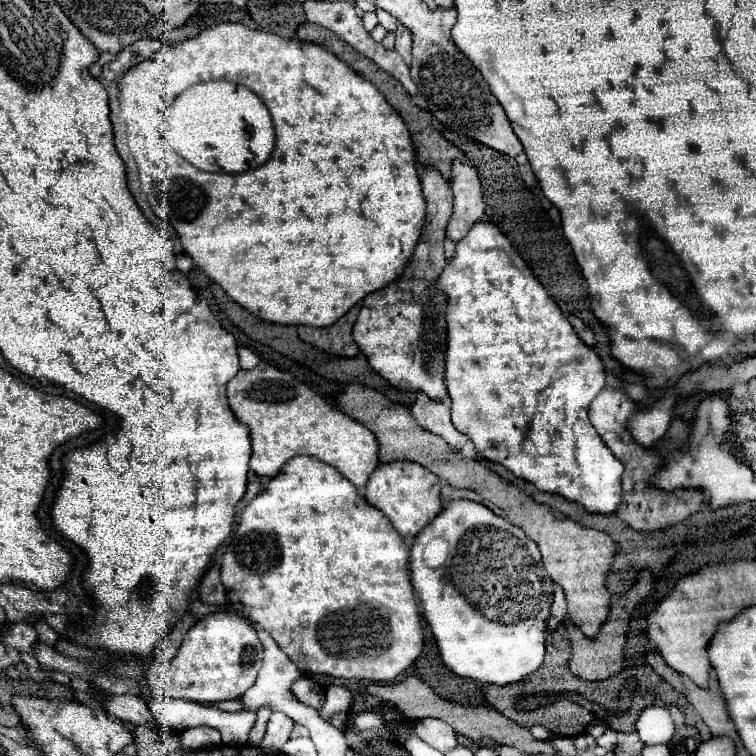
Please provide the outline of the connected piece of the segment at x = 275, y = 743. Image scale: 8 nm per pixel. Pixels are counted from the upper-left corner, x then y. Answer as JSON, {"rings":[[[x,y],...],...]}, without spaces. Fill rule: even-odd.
{"rings":[[[274,712],[270,722],[268,722],[268,730],[266,730],[266,736],[264,740],[258,744],[260,750],[264,752],[278,752],[282,750],[282,746],[288,742],[290,738],[290,732],[292,732],[292,726],[294,726],[294,720],[288,718],[286,714],[282,712]]]}

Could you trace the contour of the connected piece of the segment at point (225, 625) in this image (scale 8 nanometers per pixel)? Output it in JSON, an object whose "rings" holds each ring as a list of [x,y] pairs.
{"rings":[[[234,612],[208,614],[206,618],[198,620],[184,634],[184,640],[182,640],[176,656],[170,660],[170,664],[162,676],[164,680],[160,682],[158,692],[162,692],[164,696],[182,698],[182,700],[198,702],[198,704],[214,704],[214,702],[222,702],[222,700],[236,700],[256,682],[258,670],[262,666],[262,654],[264,652],[262,652],[262,644],[258,640],[258,634],[242,616],[238,616]]]}

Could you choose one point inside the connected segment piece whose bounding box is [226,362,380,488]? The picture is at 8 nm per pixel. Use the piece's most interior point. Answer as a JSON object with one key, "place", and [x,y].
{"place":[286,418]}

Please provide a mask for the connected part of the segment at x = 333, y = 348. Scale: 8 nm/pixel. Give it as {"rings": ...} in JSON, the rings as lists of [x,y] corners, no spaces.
{"rings":[[[354,306],[348,314],[344,314],[336,324],[328,326],[328,328],[310,328],[310,326],[298,326],[298,336],[328,352],[328,354],[334,354],[334,356],[358,356],[358,346],[356,342],[352,340],[352,326],[358,318],[358,310],[360,306]]]}

